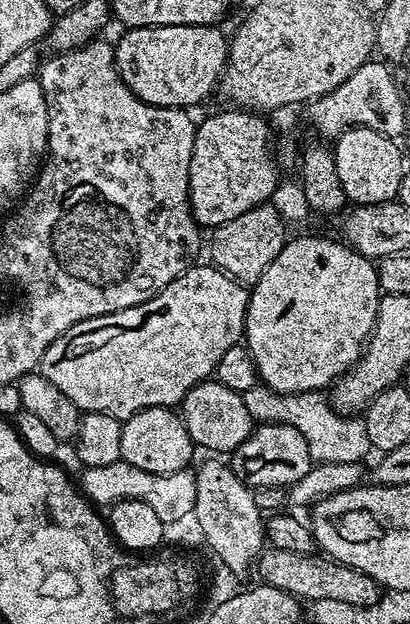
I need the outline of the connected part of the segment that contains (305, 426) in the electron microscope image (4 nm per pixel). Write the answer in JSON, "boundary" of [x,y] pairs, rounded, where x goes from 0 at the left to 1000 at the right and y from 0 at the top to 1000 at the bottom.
{"boundary":[[[632,617],[588,628],[605,662],[624,675],[641,678],[700,678],[720,684],[751,707],[759,737],[778,744],[800,740],[885,740],[893,728],[905,728],[902,702],[893,673],[837,662],[815,651],[785,627],[744,627],[695,633],[663,622]]]}

